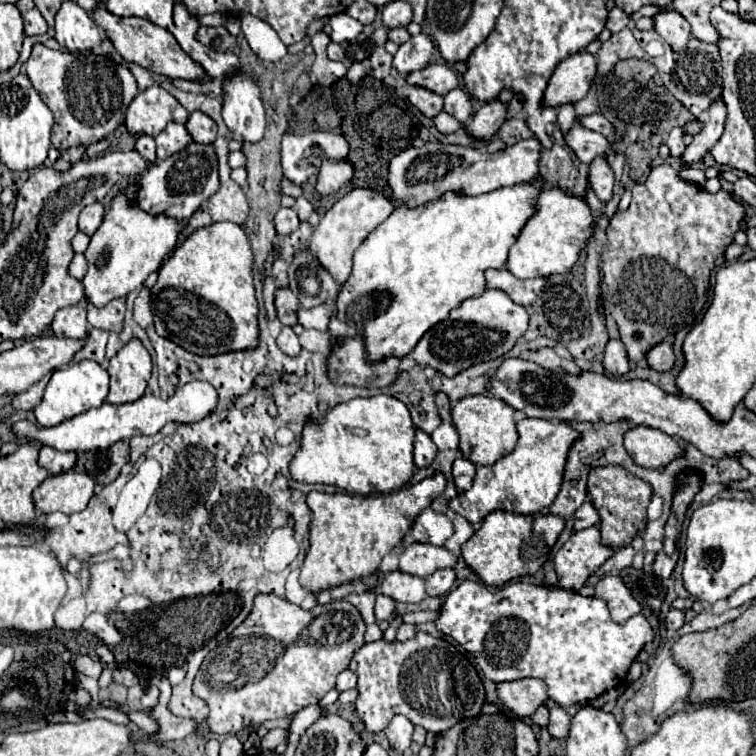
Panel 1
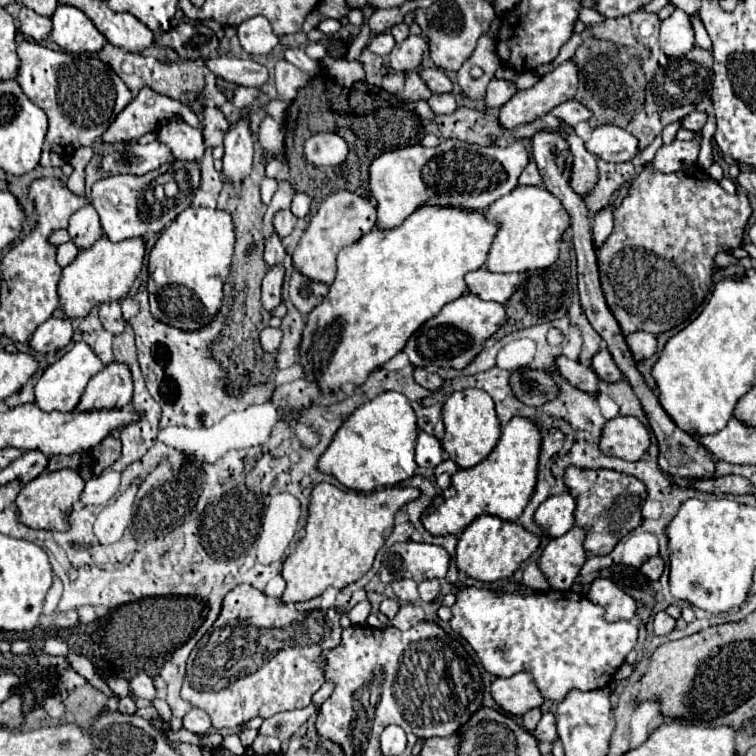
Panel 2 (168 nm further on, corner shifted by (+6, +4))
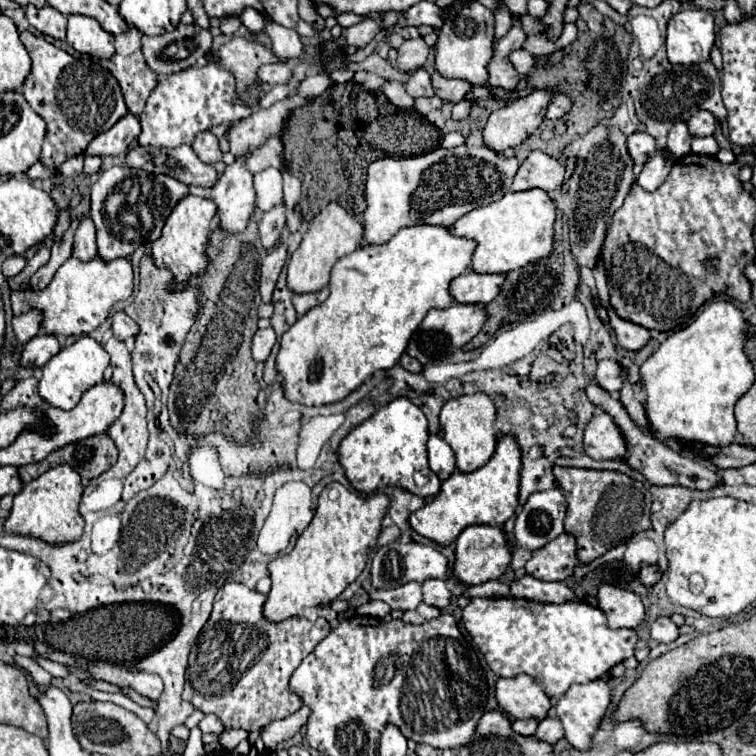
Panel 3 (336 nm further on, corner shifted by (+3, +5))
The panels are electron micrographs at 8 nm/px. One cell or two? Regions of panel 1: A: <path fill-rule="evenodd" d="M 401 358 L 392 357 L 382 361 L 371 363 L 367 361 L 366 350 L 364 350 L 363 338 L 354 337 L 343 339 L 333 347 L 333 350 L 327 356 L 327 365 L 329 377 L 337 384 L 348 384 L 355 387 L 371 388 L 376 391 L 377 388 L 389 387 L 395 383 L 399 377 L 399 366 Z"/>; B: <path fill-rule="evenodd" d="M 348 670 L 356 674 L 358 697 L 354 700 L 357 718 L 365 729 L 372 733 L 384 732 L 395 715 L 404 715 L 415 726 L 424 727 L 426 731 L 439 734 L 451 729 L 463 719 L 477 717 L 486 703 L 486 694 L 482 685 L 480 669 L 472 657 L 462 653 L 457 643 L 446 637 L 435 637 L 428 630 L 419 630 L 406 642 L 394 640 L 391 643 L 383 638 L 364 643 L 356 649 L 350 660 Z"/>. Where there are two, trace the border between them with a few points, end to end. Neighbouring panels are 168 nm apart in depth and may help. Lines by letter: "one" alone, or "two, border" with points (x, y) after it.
A: one
B: one

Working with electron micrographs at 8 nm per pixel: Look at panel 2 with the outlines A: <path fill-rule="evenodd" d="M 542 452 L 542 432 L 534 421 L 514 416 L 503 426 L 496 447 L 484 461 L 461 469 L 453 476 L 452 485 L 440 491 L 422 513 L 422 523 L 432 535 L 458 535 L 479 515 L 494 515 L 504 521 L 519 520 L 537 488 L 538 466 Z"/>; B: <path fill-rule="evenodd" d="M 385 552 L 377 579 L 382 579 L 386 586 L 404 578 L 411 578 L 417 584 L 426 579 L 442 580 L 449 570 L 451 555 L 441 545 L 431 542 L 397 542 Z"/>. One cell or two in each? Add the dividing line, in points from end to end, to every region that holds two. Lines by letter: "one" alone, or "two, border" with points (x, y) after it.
A: one
B: one

